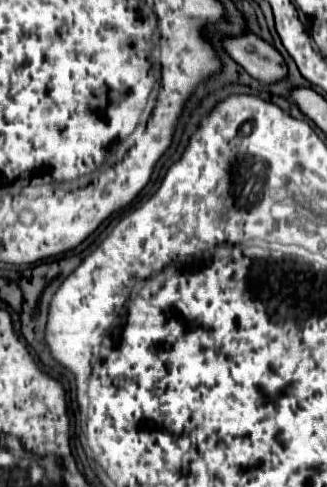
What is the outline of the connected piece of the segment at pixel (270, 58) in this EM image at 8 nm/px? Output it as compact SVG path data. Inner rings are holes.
M241 33L235 37L225 35L223 49L235 63L239 63L251 77L259 81L275 83L287 75L287 65L279 51L253 33Z

